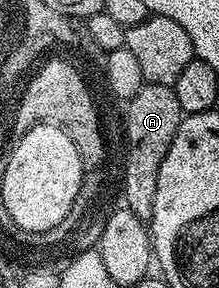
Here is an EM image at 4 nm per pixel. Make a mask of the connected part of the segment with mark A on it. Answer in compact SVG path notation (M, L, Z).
M146 84L137 94L133 110L128 113L133 146L129 159L128 191L123 195L123 202L131 213L148 220L153 214L159 168L163 164L163 156L167 156L167 148L171 148L171 140L175 140L183 115L179 108L179 96L175 96L172 86Z

